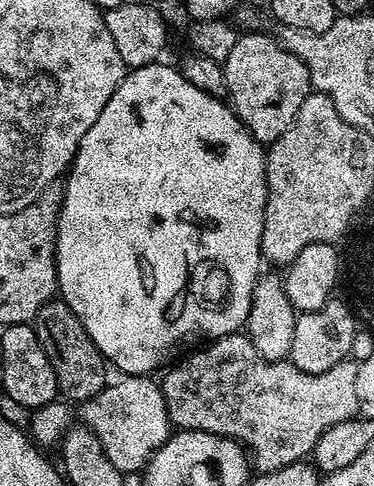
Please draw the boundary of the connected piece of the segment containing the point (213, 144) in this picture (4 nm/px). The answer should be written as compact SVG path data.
M157 61L151 62L149 66L133 67L122 79L116 92L112 92L108 104L104 104L104 112L96 116L96 124L84 132L64 178L58 239L54 245L54 263L58 269L57 293L61 301L66 302L72 312L76 312L80 324L84 324L84 332L88 332L92 344L96 344L107 363L113 369L115 366L122 370L118 372L126 376L150 376L155 373L153 370L161 371L175 357L174 349L185 342L201 343L203 340L239 333L246 325L252 292L263 269L261 266L264 266L262 233L266 215L266 155L263 143L257 142L248 133L246 125L221 97L200 92L196 84L188 84L188 80L184 80L181 69L174 67L173 70L170 66L162 65L161 61Z

